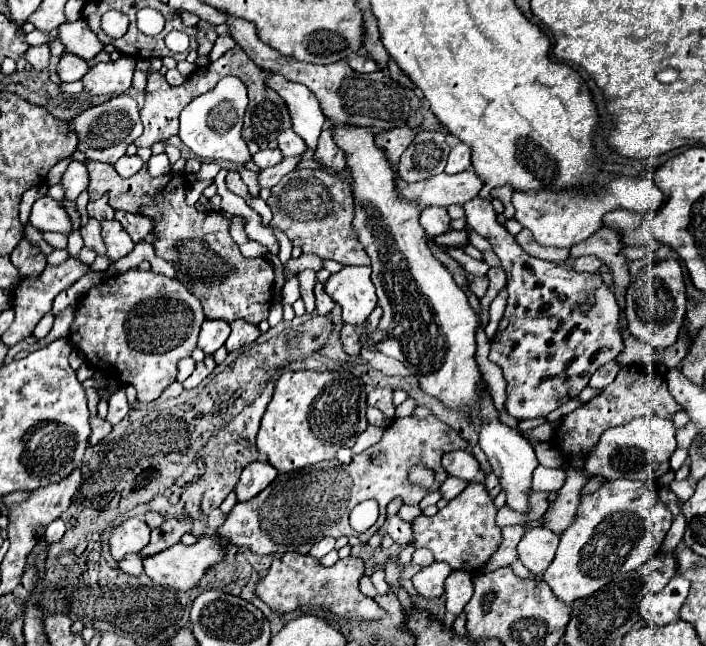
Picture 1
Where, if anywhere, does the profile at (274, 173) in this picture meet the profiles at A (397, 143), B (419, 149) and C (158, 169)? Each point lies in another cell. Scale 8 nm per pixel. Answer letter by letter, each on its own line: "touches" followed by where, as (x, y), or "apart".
A: apart
B: apart
C: apart

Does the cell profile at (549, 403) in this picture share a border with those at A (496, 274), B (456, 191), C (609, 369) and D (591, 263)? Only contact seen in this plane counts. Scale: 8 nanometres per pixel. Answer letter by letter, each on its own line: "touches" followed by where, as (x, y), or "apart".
A: touches (505, 275)
B: touches (471, 199)
C: touches (598, 368)
D: touches (580, 271)

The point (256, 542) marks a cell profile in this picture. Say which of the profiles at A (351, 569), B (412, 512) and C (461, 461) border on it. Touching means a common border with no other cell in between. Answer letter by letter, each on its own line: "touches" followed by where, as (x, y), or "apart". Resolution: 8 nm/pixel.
A: touches (295, 552)
B: touches (409, 504)
C: touches (448, 453)

